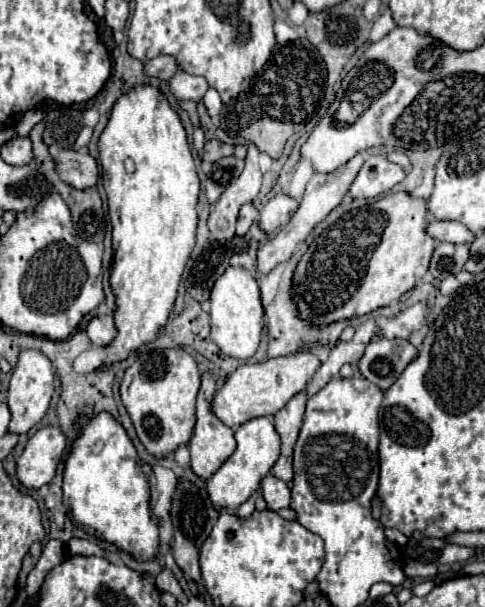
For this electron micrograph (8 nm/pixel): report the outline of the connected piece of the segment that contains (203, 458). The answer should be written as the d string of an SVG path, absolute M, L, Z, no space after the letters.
M204 371L202 373L202 385L200 385L200 391L198 391L198 403L196 403L196 425L194 425L194 433L192 433L192 439L190 439L192 471L196 475L204 477L204 479L210 479L236 449L234 431L228 425L224 425L220 419L212 417L212 413L208 413L208 401L212 401L214 391L216 391L216 381L214 381L210 371Z

